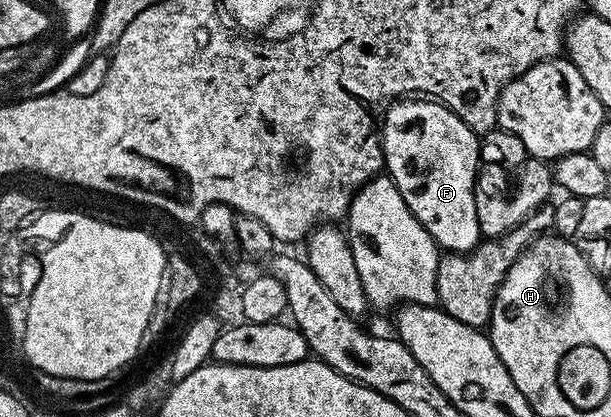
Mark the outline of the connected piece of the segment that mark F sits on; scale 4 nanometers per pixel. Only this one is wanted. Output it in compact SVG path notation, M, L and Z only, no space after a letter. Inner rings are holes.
M406 100L399 105L393 130L383 144L387 177L402 192L402 200L430 232L441 251L467 254L482 241L476 211L476 176L481 169L480 138L453 110L435 100Z

